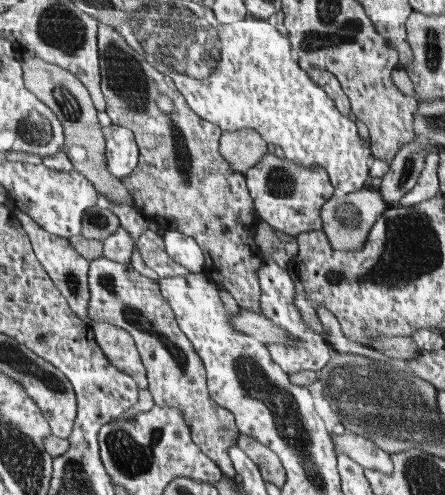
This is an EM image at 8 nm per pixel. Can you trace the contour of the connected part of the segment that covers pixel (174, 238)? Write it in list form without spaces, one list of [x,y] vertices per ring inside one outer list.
[[[168,231],[163,236],[166,251],[178,264],[191,272],[202,273],[205,266],[205,254],[202,247],[192,237],[179,231]]]

